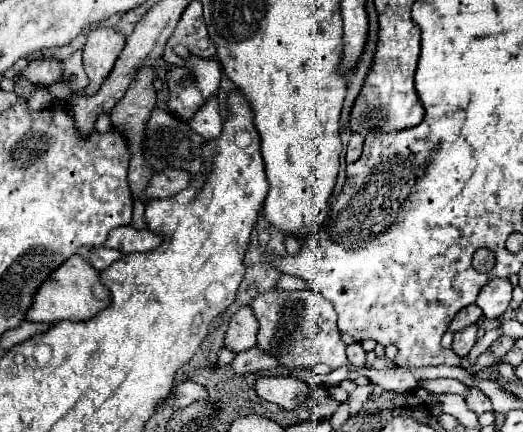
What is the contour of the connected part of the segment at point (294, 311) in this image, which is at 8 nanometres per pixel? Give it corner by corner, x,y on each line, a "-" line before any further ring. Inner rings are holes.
270,290
252,300
252,310
260,322
258,330
258,348
264,352
278,356
282,366
312,368
316,364
328,364
332,370
344,366
346,360
346,344
340,338
336,320
338,314
334,306
320,294
312,290

